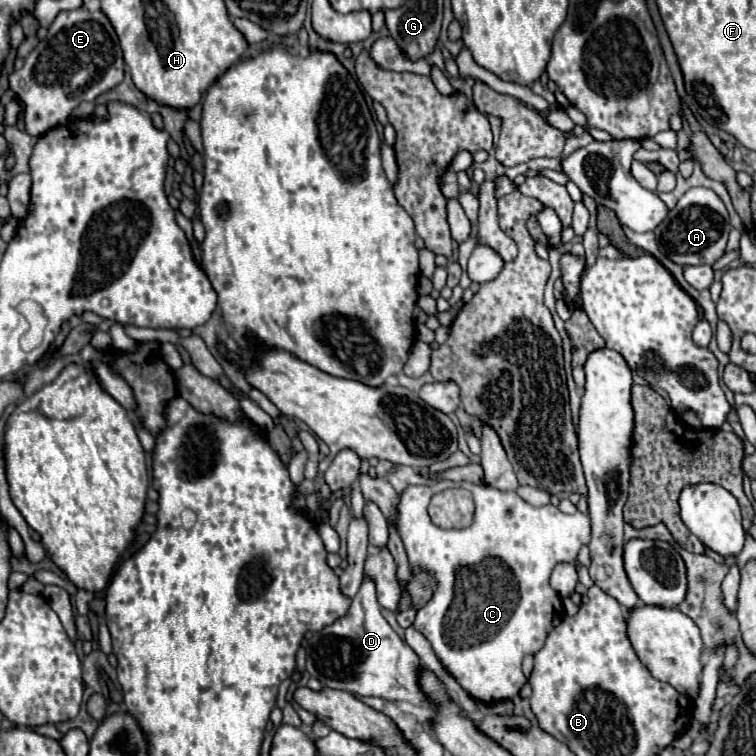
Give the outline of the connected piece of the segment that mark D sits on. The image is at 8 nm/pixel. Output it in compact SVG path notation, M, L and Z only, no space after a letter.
M363 578L359 592L351 598L351 606L337 622L315 632L307 644L307 672L323 686L355 692L359 696L379 696L385 700L407 700L415 706L433 710L433 702L421 690L417 674L421 674L421 660L411 646L407 646L381 616L381 606L375 598L373 578Z

